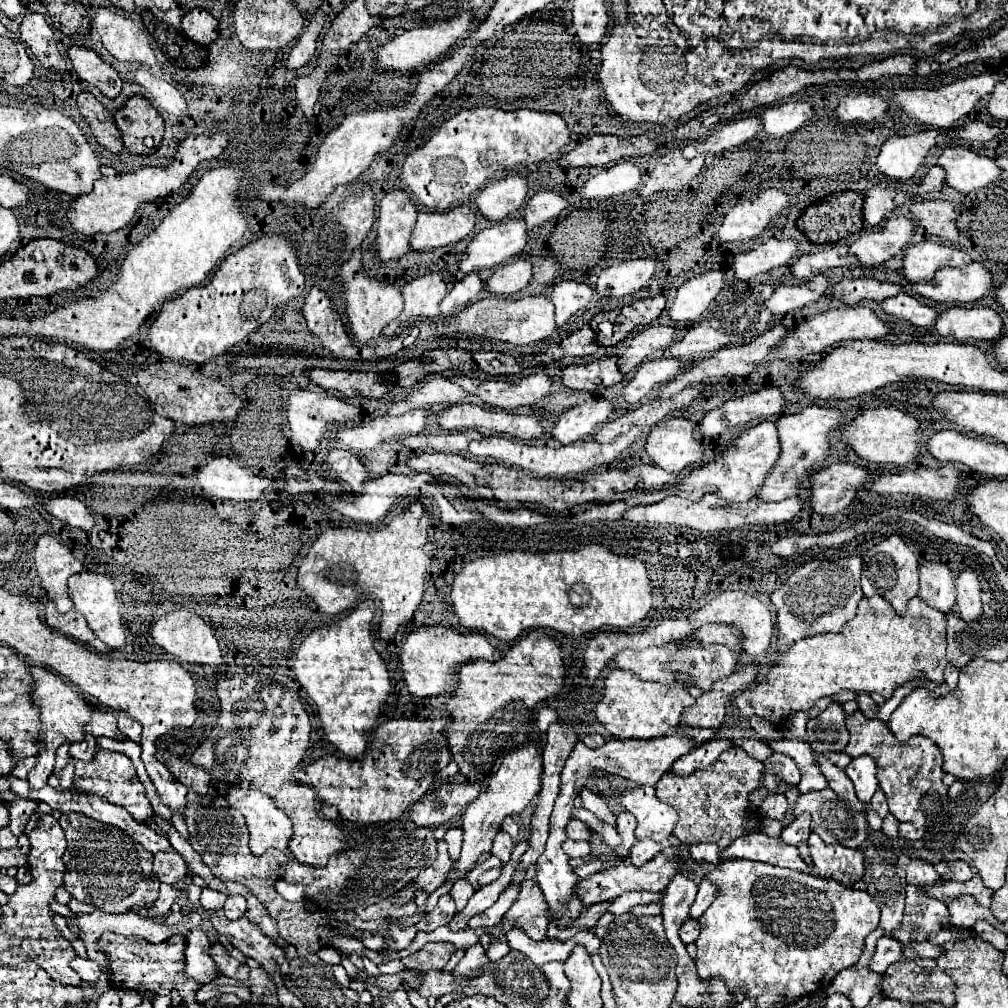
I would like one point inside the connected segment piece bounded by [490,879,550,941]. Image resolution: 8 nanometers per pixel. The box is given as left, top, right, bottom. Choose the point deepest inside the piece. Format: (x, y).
(529, 912)

